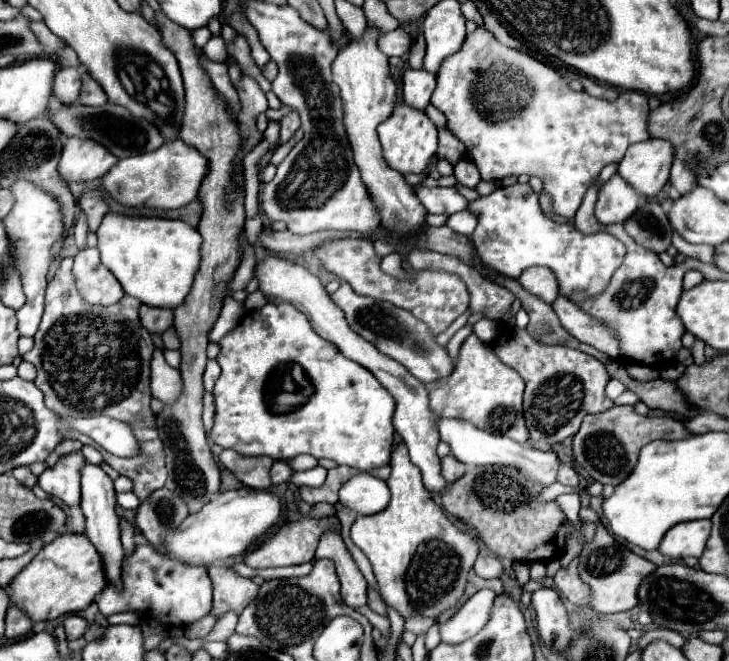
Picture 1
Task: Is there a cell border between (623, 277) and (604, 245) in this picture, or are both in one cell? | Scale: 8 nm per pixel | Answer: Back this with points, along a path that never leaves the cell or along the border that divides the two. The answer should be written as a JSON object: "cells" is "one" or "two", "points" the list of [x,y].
{"cells":"two","points":[[587,293],[595,296],[606,289],[613,273],[623,264],[626,247],[613,234],[602,232],[587,235],[577,231],[573,225]]}

